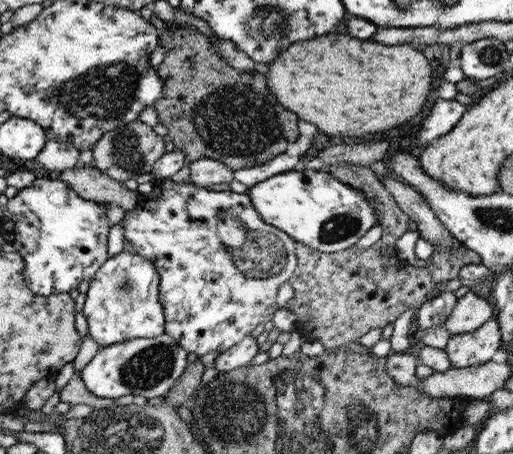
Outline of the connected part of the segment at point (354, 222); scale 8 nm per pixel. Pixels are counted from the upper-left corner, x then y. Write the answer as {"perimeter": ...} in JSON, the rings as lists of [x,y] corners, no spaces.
{"perimeter":[[[328,171],[283,172],[248,187],[246,195],[251,197],[266,223],[286,232],[296,242],[323,253],[350,248],[378,221],[374,203],[356,187],[342,183]]]}

